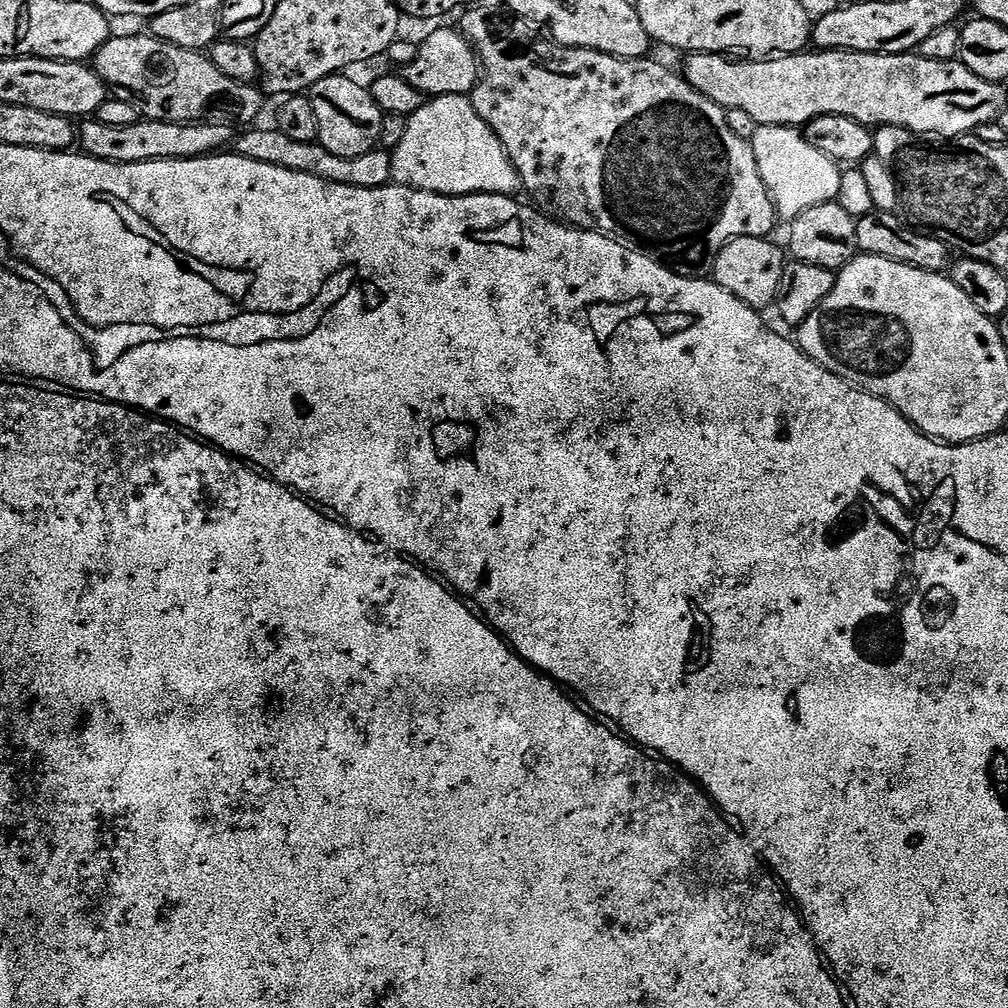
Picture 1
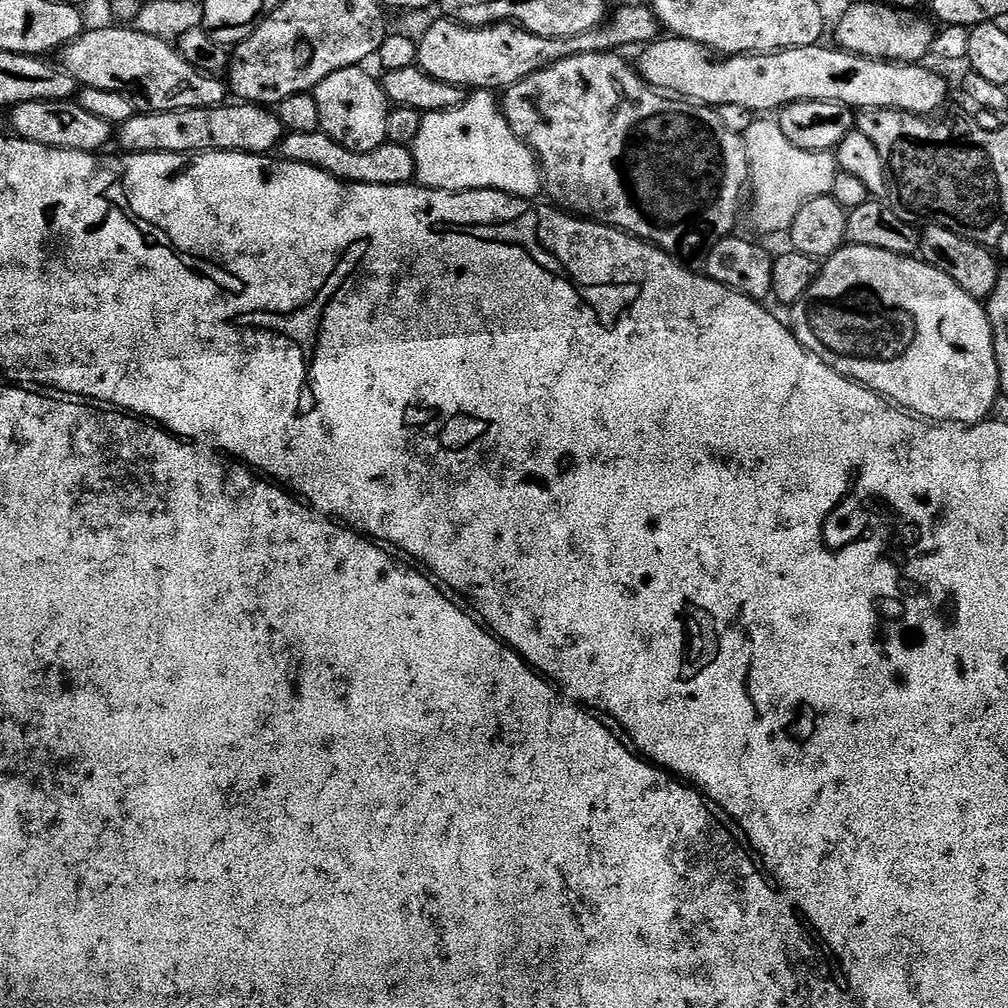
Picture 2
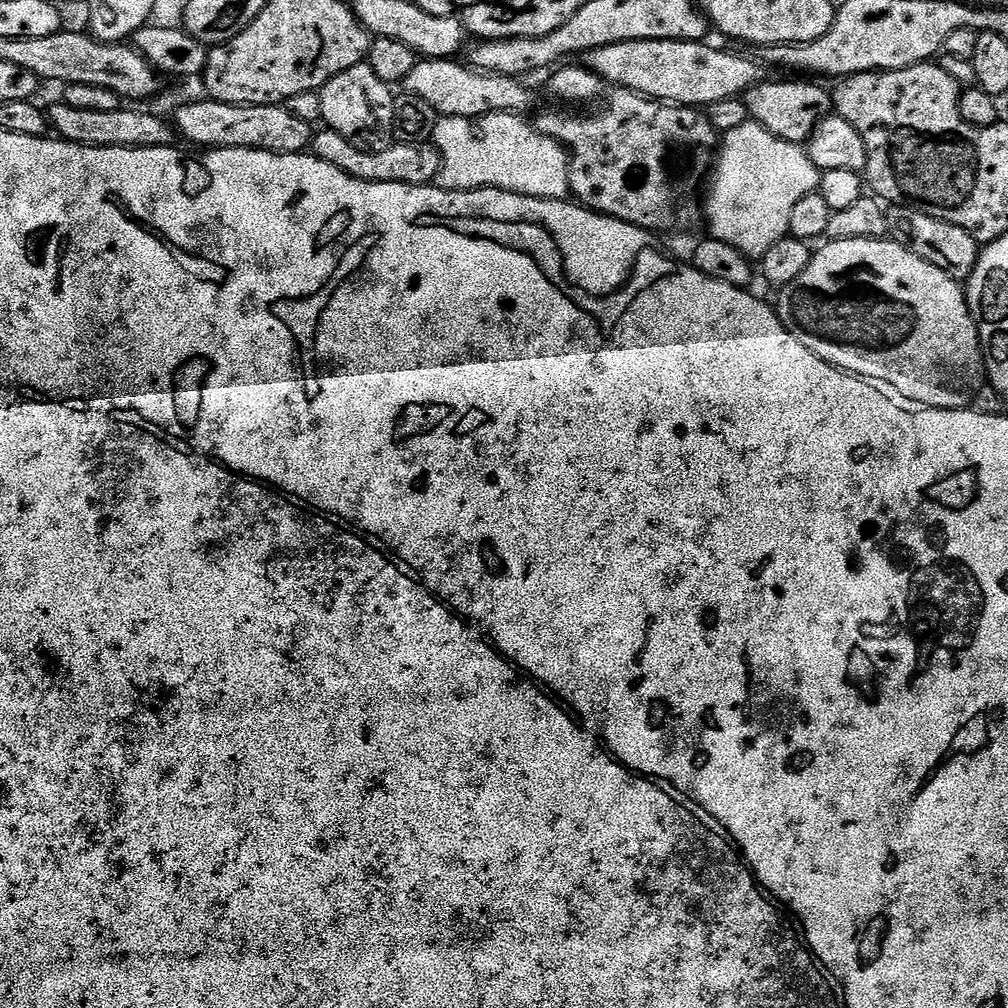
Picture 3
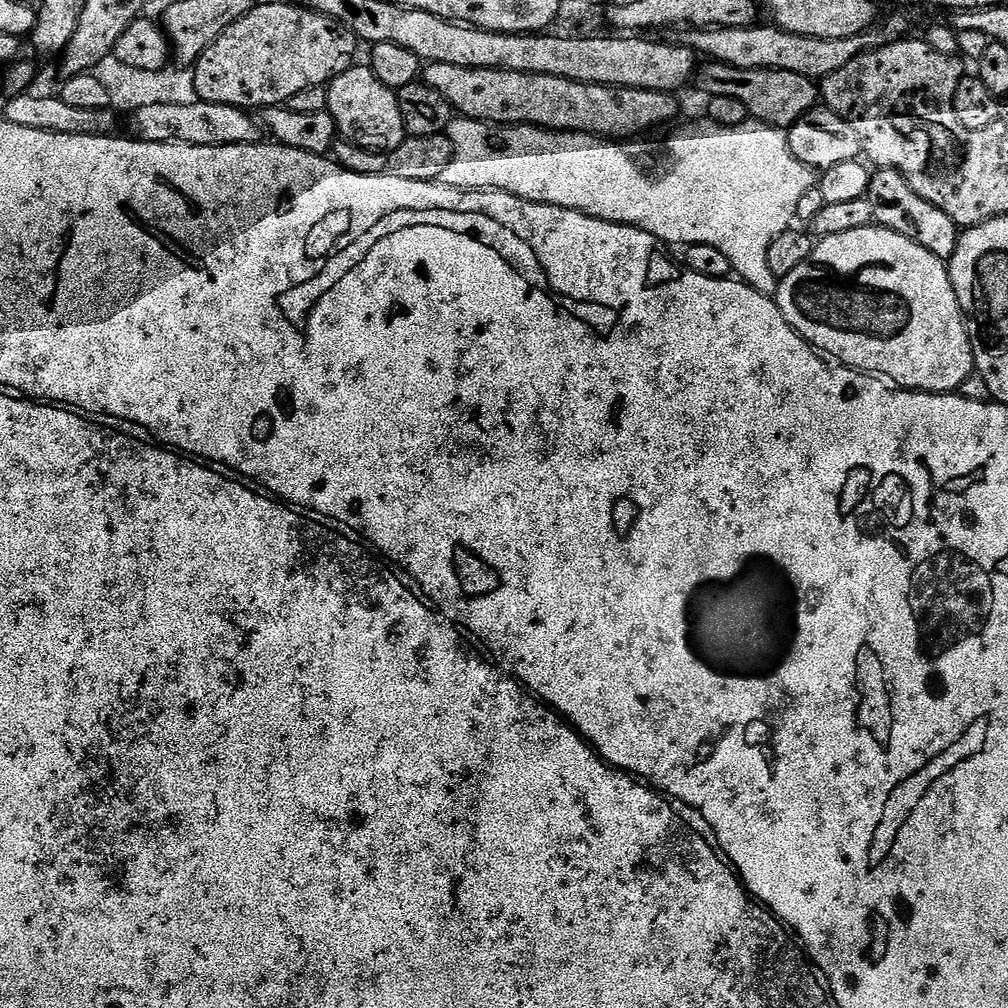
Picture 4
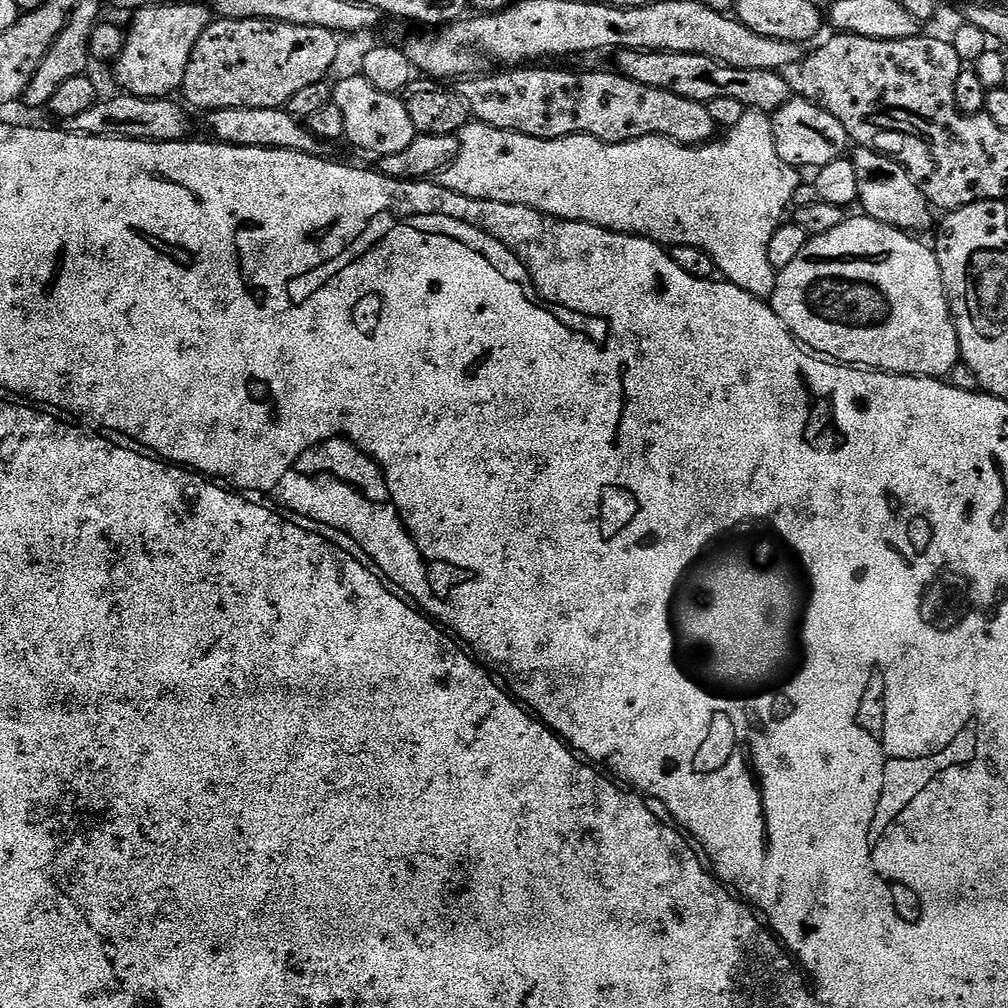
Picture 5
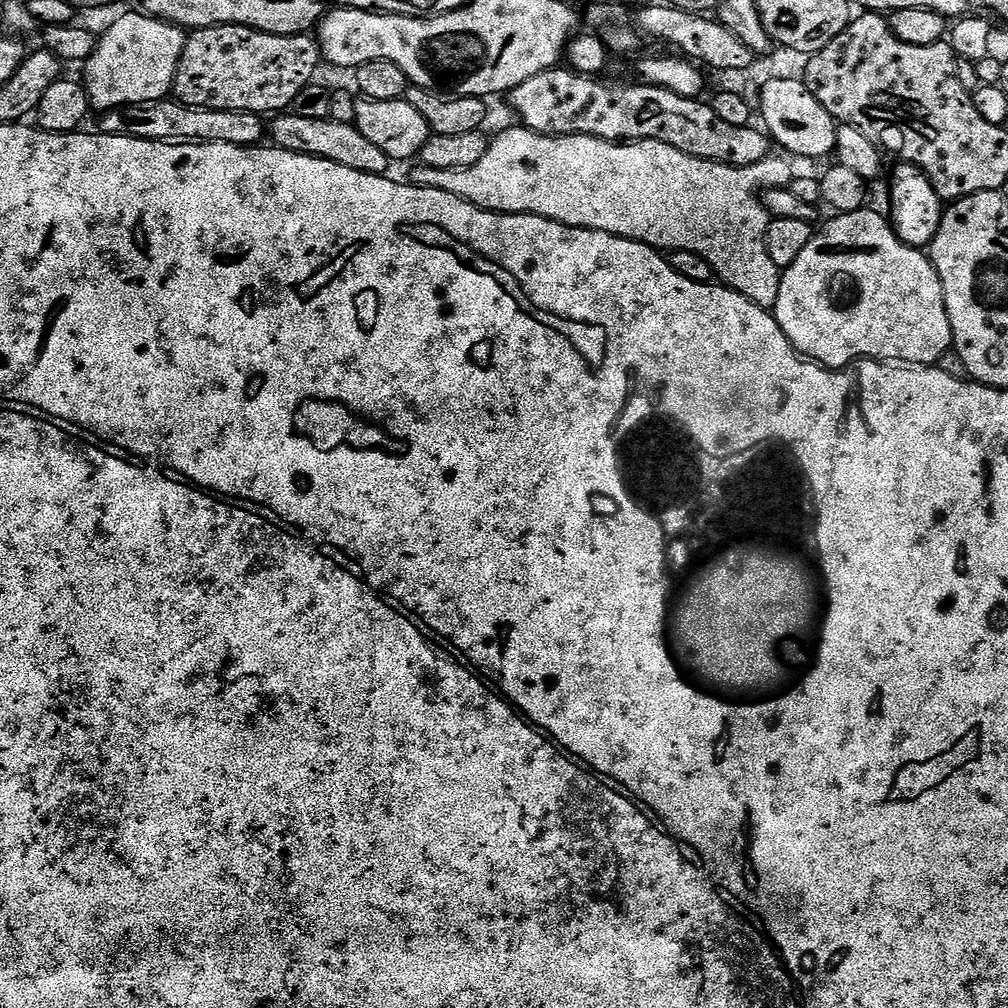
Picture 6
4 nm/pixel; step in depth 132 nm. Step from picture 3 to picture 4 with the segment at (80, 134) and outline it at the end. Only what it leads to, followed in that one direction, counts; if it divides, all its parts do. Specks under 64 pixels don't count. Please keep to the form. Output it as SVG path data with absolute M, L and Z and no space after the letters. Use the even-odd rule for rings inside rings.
M199 99L188 106L157 103L131 113L135 139L155 144L189 144L190 146L230 146L231 144L258 144L262 140L262 128L247 111L225 104L215 104Z

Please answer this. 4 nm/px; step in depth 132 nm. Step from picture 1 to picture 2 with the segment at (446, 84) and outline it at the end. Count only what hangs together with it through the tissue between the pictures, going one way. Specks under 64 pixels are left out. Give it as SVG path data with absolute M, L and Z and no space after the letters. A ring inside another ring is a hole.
M647 3L644 4L624 4L616 13L609 15L605 23L601 24L600 27L590 30L586 34L578 34L577 36L571 36L570 38L550 38L549 36L539 36L533 32L527 32L524 28L521 28L511 22L505 22L503 24L494 24L491 26L485 26L482 28L474 28L466 24L457 24L454 20L447 18L439 18L428 29L424 32L424 37L419 37L418 47L416 49L416 64L423 72L430 74L430 78L434 78L438 82L450 82L454 86L465 90L507 90L513 88L518 82L522 82L526 78L533 76L535 72L540 72L543 68L549 68L554 62L559 60L565 60L571 56L581 56L582 54L598 54L599 52L611 52L615 53L617 50L624 50L620 48L628 48L631 44L640 44L639 46L647 46L652 43L653 40L657 39L661 35L662 29L660 27L659 20L656 19L655 14L652 12L651 7Z

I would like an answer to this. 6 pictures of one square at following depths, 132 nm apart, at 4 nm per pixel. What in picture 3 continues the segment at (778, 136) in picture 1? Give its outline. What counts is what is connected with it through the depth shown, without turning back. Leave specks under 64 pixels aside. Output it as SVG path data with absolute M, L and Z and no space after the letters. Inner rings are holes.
M749 122L738 126L738 130L723 133L715 165L707 185L708 197L702 200L702 216L708 219L707 235L718 242L734 246L743 256L763 258L766 250L774 246L783 236L789 235L790 213L794 206L806 198L806 194L817 191L822 173L814 166L807 151L801 145L791 144L766 130L761 124Z

